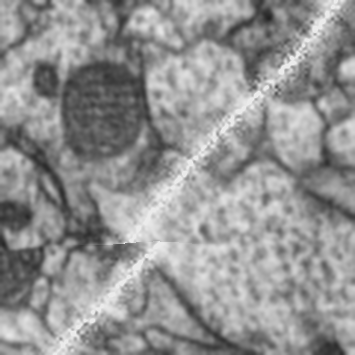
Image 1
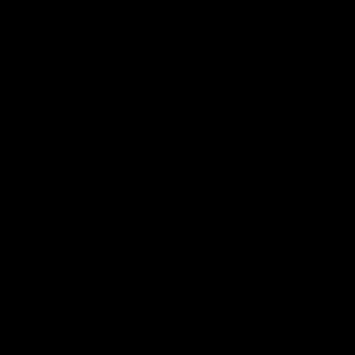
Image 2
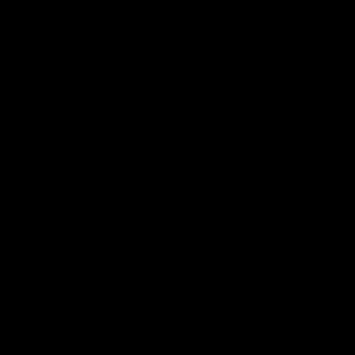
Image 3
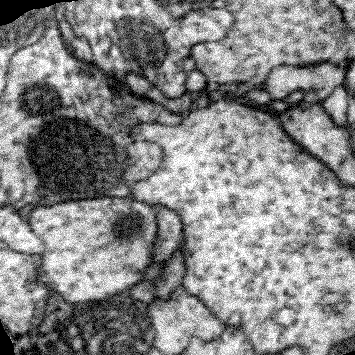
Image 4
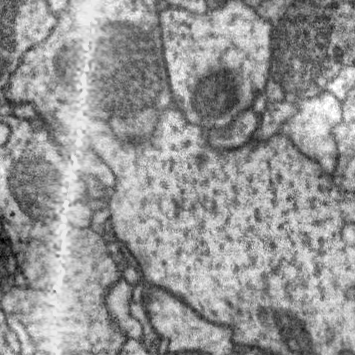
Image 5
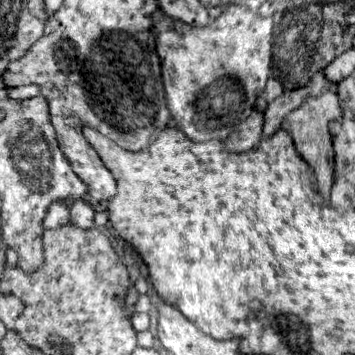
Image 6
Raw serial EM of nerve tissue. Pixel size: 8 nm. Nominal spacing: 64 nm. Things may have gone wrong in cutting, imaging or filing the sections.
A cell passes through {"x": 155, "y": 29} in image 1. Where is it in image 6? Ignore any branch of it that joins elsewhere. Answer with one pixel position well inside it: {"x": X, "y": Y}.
{"x": 179, "y": 4}

